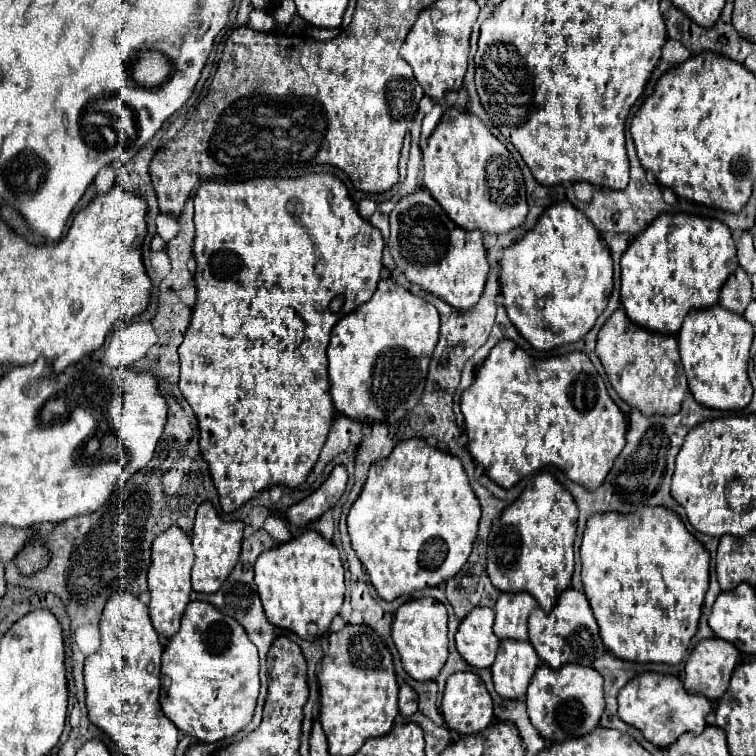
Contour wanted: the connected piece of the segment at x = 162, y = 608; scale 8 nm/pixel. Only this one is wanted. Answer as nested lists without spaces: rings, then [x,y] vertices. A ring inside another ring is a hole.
[[[179,525],[169,527],[165,533],[161,533],[151,547],[151,567],[149,567],[149,611],[151,611],[151,623],[155,631],[159,631],[165,637],[173,637],[179,631],[179,621],[185,611],[185,605],[189,603],[191,595],[191,573],[193,567],[193,547],[191,539],[185,535],[185,531]]]

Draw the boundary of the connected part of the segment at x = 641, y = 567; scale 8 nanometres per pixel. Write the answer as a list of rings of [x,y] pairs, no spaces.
[[[644,506],[639,513],[629,513],[629,515],[621,515],[621,513],[597,513],[589,517],[589,523],[585,525],[585,535],[583,535],[583,543],[581,543],[581,579],[585,585],[585,595],[589,599],[589,603],[593,605],[593,613],[595,619],[599,623],[601,629],[601,639],[605,643],[605,647],[609,651],[613,651],[619,659],[633,659],[639,663],[679,663],[689,647],[691,637],[697,631],[699,625],[699,617],[701,617],[701,605],[703,605],[703,597],[707,593],[707,585],[709,585],[709,551],[685,529],[683,521],[679,519],[677,513],[669,511],[663,506]]]

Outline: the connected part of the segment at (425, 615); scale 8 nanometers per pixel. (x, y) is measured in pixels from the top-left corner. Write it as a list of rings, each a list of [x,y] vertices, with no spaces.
[[[433,597],[411,599],[403,603],[393,621],[393,643],[401,655],[403,669],[417,681],[429,681],[439,675],[447,661],[447,609]]]

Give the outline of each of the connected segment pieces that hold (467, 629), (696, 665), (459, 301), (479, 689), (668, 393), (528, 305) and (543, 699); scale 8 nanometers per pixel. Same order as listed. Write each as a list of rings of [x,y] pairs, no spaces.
[[[477,607],[461,621],[455,633],[457,651],[473,667],[491,667],[495,661],[499,639],[493,633],[493,619],[493,609]]]
[[[711,637],[711,639],[699,641],[695,645],[695,649],[691,651],[691,655],[687,659],[687,665],[685,665],[685,689],[689,693],[705,695],[711,701],[719,699],[729,687],[729,679],[731,679],[731,673],[737,665],[737,659],[739,659],[737,647],[729,641],[725,641],[725,639]]]
[[[425,187],[403,197],[395,205],[389,215],[389,225],[391,237],[387,247],[409,283],[437,295],[459,311],[471,309],[479,301],[489,273],[481,231],[465,231],[457,227]]]
[[[471,671],[453,673],[445,685],[441,713],[447,727],[461,735],[485,729],[493,721],[493,701],[481,677]]]
[[[619,307],[599,329],[597,355],[611,385],[633,409],[639,409],[643,415],[673,415],[679,411],[687,393],[687,377],[679,365],[679,343],[675,335],[637,327],[629,321],[625,309]]]
[[[571,203],[543,211],[535,227],[503,251],[501,295],[517,331],[539,351],[579,341],[607,307],[613,289],[613,261],[587,215]]]
[[[567,663],[561,669],[551,669],[549,665],[539,665],[531,677],[527,689],[527,713],[533,727],[541,737],[549,741],[577,739],[599,725],[601,713],[605,709],[603,699],[603,679],[593,667]]]

